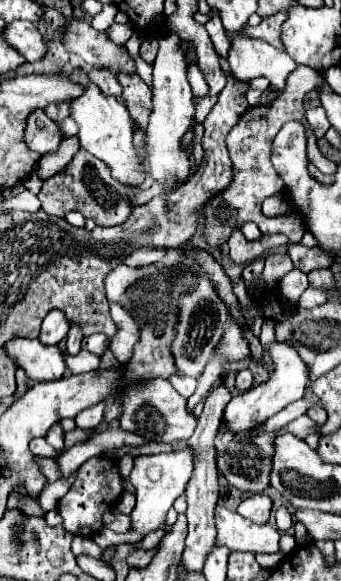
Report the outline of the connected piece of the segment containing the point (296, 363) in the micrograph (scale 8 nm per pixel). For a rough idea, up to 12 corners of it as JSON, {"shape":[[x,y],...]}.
{"shape":[[290,343],[268,347],[266,383],[226,405],[234,431],[302,399],[310,367]]}

